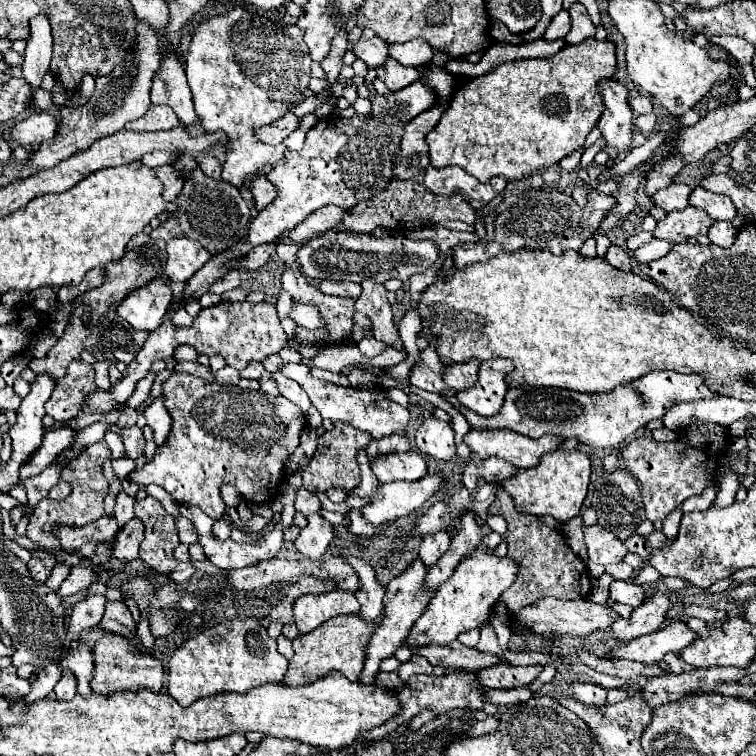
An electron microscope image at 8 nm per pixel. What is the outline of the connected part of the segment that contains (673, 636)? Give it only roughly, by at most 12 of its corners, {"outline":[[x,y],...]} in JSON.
{"outline":[[671,623],[607,653],[647,665],[679,653],[697,633]]}

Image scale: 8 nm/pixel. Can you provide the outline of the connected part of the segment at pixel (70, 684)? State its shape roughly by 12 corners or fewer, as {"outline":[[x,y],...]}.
{"outline":[[63,671],[53,689],[57,701],[77,695],[77,681],[71,671]]}

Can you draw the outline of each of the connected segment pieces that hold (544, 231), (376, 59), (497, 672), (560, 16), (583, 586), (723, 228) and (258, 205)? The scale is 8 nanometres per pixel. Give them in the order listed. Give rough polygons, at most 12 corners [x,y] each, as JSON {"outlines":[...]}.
{"outlines":[[[543,187],[495,217],[495,239],[461,243],[457,269],[501,251],[579,251],[615,205],[589,193],[581,207]],[[379,37],[359,39],[351,51],[371,69],[389,57]],[[493,665],[475,671],[485,687],[529,685],[543,667]],[[563,9],[547,25],[543,39],[555,41],[571,29],[569,13]],[[495,487],[505,517],[507,557],[519,563],[501,601],[515,617],[539,597],[581,599],[587,565],[555,527],[513,509]],[[717,221],[709,229],[715,245],[729,248],[737,229],[729,221]],[[267,177],[253,179],[255,209],[263,209],[277,197]]]}

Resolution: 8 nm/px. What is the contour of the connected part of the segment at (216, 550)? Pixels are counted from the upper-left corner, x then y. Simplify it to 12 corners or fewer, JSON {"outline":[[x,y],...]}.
{"outline":[[181,505],[181,515],[197,523],[199,545],[219,569],[243,569],[273,559],[283,545],[275,527],[253,543],[219,541],[211,517]]}

